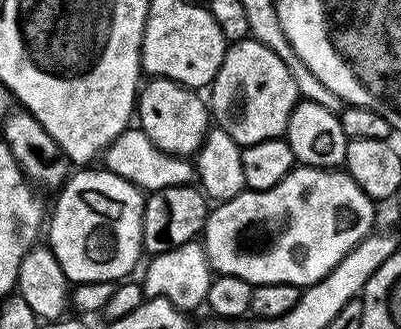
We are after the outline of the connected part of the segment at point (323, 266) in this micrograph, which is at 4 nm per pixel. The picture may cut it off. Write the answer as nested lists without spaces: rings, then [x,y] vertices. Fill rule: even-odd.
[[[300,165],[292,168],[274,187],[269,189],[248,189],[239,193],[234,199],[219,202],[208,214],[208,221],[204,224],[202,244],[208,256],[208,263],[217,274],[234,275],[238,279],[246,279],[253,286],[261,285],[262,283],[290,283],[291,285],[307,287],[318,283],[326,275],[330,275],[330,271],[334,271],[334,267],[338,267],[338,263],[342,263],[342,259],[348,252],[358,242],[363,241],[369,233],[373,232],[375,225],[372,224],[376,221],[376,209],[378,209],[377,202],[373,201],[370,195],[366,195],[366,191],[362,191],[362,187],[358,187],[358,183],[354,183],[352,176],[343,168],[319,169],[309,165]]]

